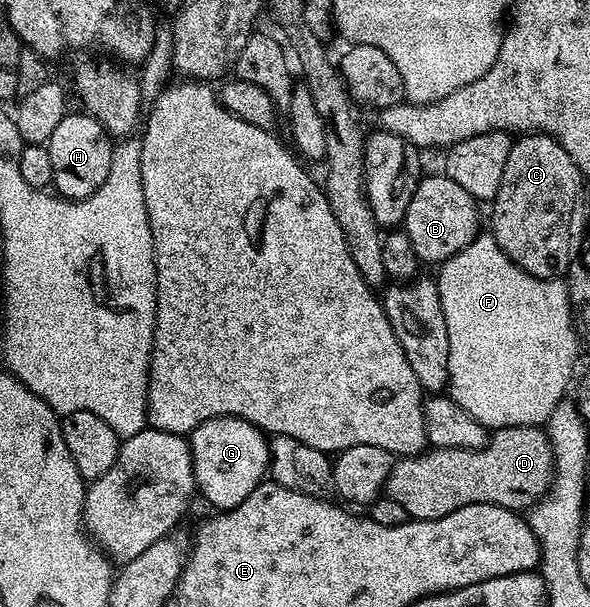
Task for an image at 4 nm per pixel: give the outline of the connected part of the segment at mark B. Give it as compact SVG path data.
M444 172L426 173L417 183L403 221L403 229L407 236L411 236L411 248L415 248L418 259L422 263L442 264L471 244L482 229L477 209L477 199L470 196L461 185L455 184L455 180L451 180Z

